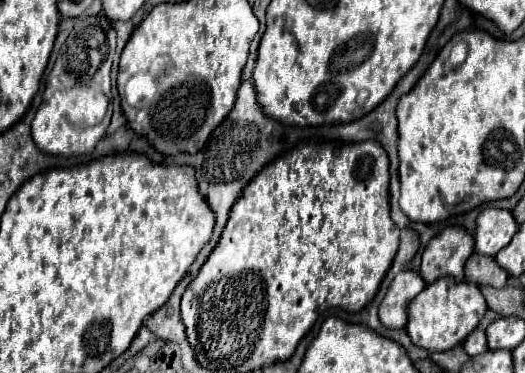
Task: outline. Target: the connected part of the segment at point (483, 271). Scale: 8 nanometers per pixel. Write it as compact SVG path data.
M472 253L466 261L466 279L476 285L492 285L502 289L508 283L508 273L496 263L494 257Z

